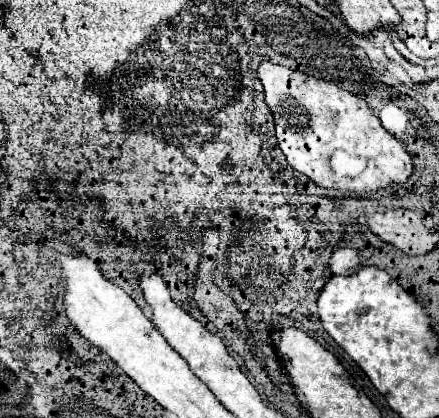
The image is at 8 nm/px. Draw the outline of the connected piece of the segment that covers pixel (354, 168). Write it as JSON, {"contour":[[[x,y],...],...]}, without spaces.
{"contour":[[[269,60],[259,64],[259,80],[265,88],[265,102],[273,114],[277,142],[287,162],[301,174],[313,166],[317,186],[343,192],[375,192],[391,182],[405,182],[413,172],[413,162],[405,146],[391,136],[357,94],[329,80],[307,76],[289,66]]]}

